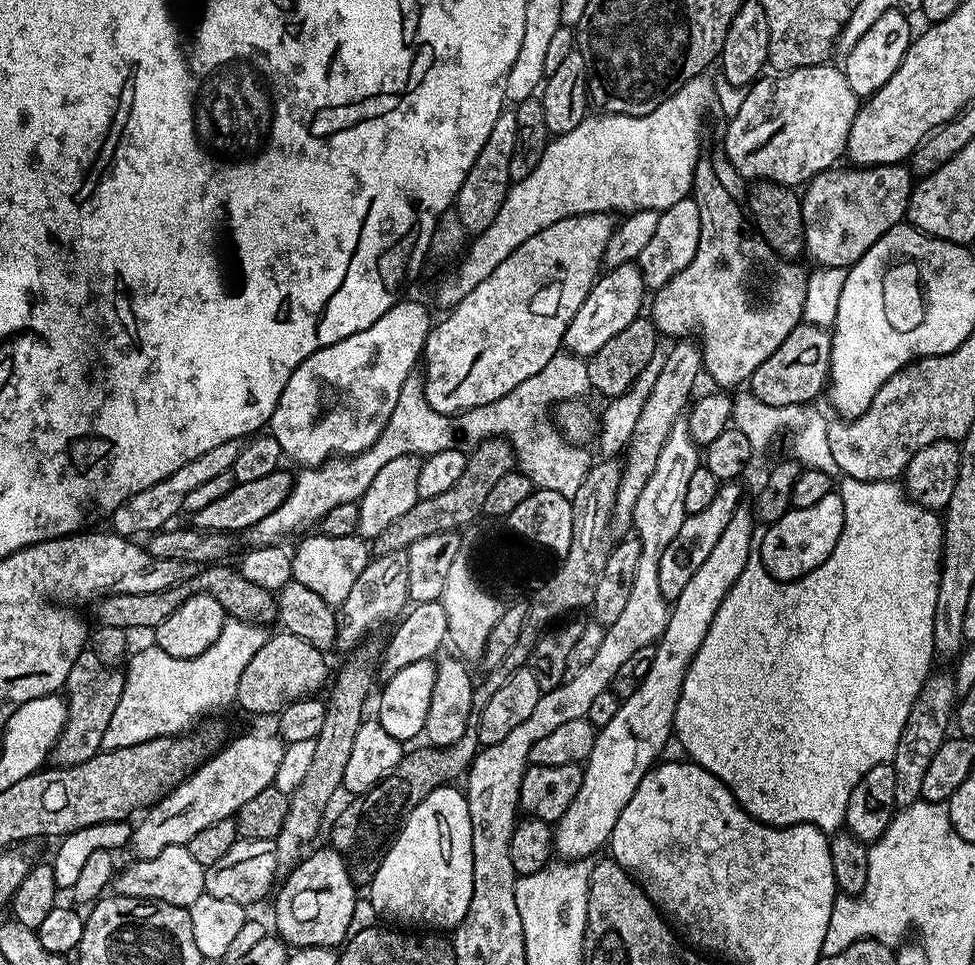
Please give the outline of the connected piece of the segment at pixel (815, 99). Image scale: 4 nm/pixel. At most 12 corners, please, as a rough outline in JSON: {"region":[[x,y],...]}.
{"region":[[832,62],[757,79],[727,121],[745,178],[804,186],[862,100]]}

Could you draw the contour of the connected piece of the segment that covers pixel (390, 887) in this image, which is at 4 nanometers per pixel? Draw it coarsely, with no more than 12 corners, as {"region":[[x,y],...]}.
{"region":[[436,788],[367,889],[396,926],[455,930],[470,910],[467,795]]}

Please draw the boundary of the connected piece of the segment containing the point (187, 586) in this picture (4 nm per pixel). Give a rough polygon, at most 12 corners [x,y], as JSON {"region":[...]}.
{"region":[[204,566],[158,594],[95,601],[101,628],[164,622],[193,592],[209,592],[229,617],[268,626],[273,593],[235,567]]}

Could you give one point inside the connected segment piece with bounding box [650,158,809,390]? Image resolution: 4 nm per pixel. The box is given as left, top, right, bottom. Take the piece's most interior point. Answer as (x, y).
(742, 298)

